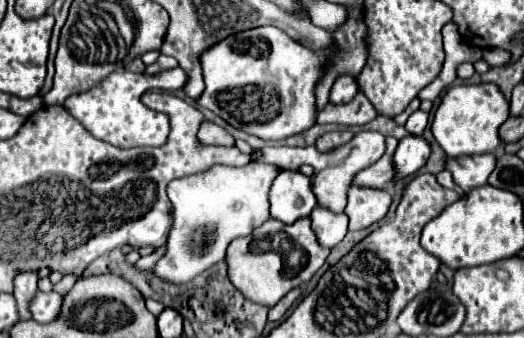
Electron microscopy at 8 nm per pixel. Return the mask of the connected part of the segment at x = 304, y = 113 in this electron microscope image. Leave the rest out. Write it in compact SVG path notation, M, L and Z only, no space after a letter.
M255 27L249 31L241 31L229 35L221 41L221 55L207 49L201 55L205 91L197 99L197 105L217 113L229 125L257 135L261 139L285 139L309 129L315 123L315 83L323 73L323 65L329 57L329 51L309 51L307 47L293 41L289 35L283 35L277 27Z

